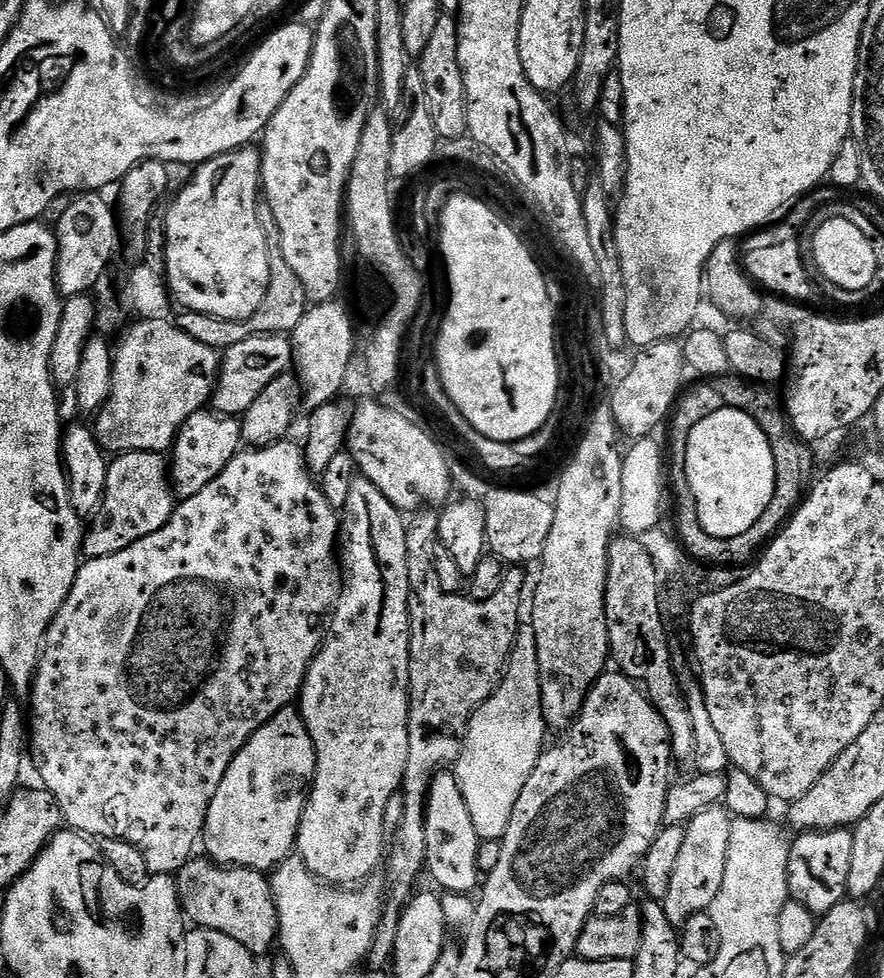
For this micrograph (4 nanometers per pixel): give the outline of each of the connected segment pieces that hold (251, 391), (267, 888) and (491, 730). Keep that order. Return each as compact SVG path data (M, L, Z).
M287 335L251 336L226 349L220 365L220 378L212 394L211 407L221 416L243 417L254 402L283 372L289 371L294 360L294 344Z
M193 858L174 876L180 907L195 927L230 934L234 942L242 942L253 957L261 958L277 943L280 934L278 910L267 875L252 868L219 868L208 860Z
M524 626L516 634L500 685L473 714L464 749L458 757L459 763L468 764L466 795L470 818L474 818L476 829L492 828L493 837L503 837L512 816L517 815L516 803L522 794L522 786L526 786L526 778L530 778L534 766L540 761L540 753L546 747L544 732L538 642L534 630Z

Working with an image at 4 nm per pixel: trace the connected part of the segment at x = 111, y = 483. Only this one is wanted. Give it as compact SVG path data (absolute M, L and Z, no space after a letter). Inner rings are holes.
M122 452L109 463L104 500L84 533L82 552L89 560L106 558L162 530L174 511L170 464L159 452Z

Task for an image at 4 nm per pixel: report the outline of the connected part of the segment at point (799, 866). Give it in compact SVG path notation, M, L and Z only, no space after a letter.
M830 828L827 832L804 830L791 841L788 849L788 894L802 902L806 910L823 914L848 896L852 835L848 828Z

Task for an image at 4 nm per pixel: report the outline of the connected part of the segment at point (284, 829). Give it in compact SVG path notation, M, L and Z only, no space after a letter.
M289 706L278 710L278 714L274 714L274 718L266 722L266 726L258 729L230 762L226 778L222 778L222 786L218 786L214 802L210 802L203 839L216 840L216 852L220 856L291 857L296 852L298 826L302 822L302 814L308 801L308 793L312 790L315 773L314 742L310 738L310 730L306 730L306 722L299 707Z

